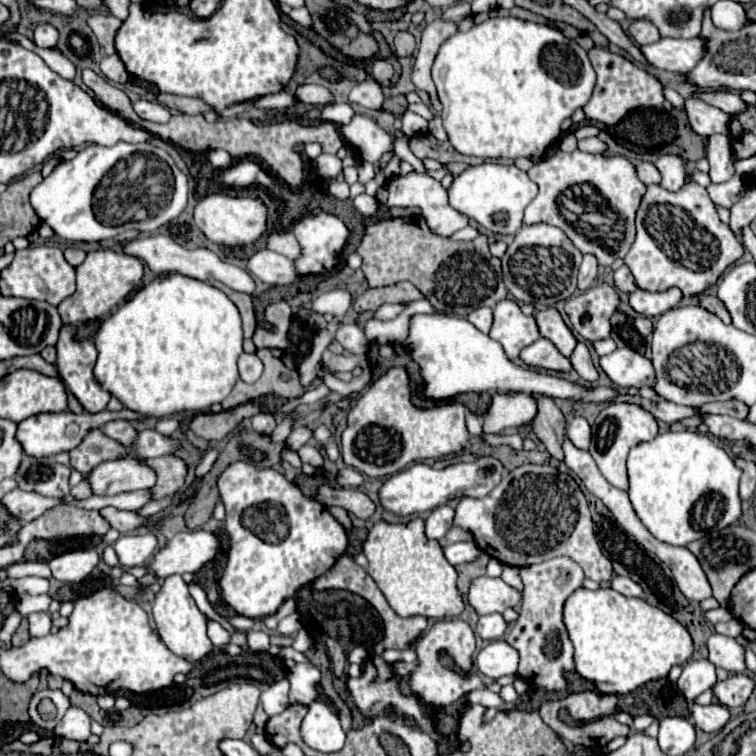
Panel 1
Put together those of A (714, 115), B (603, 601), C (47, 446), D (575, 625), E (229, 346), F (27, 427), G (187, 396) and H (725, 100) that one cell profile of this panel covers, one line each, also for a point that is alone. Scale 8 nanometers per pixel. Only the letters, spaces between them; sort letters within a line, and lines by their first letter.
A
B D
C F
E G
H

